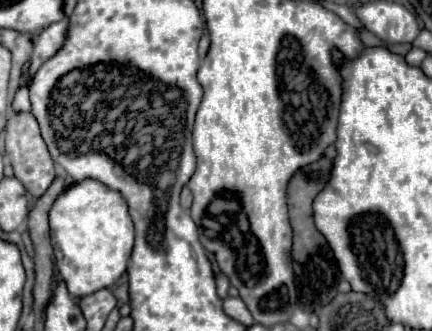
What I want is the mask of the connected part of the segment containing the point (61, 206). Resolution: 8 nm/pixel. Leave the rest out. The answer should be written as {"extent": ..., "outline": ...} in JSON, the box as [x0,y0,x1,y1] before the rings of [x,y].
{"extent":[49,180,133,298],"outline":[[[83,180],[65,190],[49,212],[51,242],[57,270],[71,296],[81,298],[111,286],[129,266],[133,222],[125,198],[97,180]]]}

